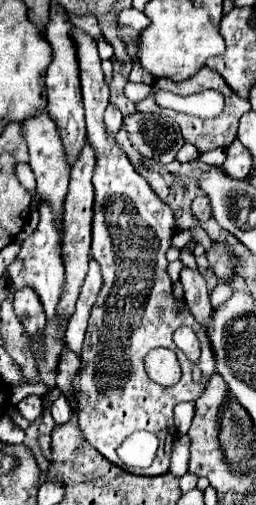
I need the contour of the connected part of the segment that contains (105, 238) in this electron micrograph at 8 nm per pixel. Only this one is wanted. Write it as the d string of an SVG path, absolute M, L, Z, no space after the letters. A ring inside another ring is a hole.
M73 28L69 32L69 36L73 38L75 50L77 50L79 80L81 80L81 92L83 92L83 104L85 104L85 116L87 116L87 142L93 146L95 158L97 158L97 164L95 164L95 170L93 170L95 220L93 220L91 252L93 252L93 258L99 262L101 274L103 274L103 286L101 286L101 292L97 294L97 302L91 308L89 326L87 326L87 332L85 332L79 376L71 382L73 398L75 398L75 404L77 404L79 430L81 430L81 436L87 440L87 444L93 446L111 464L115 464L115 466L119 466L119 468L123 468L127 472L133 472L133 474L159 476L159 474L165 474L169 470L171 448L173 448L173 440L175 440L173 416L167 414L165 410L173 410L173 406L183 402L183 400L197 400L203 394L205 384L207 384L207 382L195 384L191 380L191 362L173 344L173 332L179 326L191 326L195 330L195 334L199 338L199 344L201 344L203 378L209 378L215 372L215 360L213 360L213 352L209 348L209 340L207 340L205 328L201 324L197 324L197 320L189 314L187 306L175 306L175 298L171 294L171 280L169 280L169 276L165 272L165 268L167 268L165 252L169 250L169 242L171 242L173 232L175 232L175 228L173 228L175 226L175 216L173 216L171 208L165 202L161 202L159 196L151 190L147 180L137 174L137 170L133 168L131 160L127 158L127 154L119 148L115 136L111 136L107 132L107 128L105 128L103 112L105 112L105 108L109 104L109 86L107 86L105 74L101 70L101 58L97 54L97 44L95 44L93 36L89 36L87 32L83 32L79 28ZM159 346L175 350L175 354L177 354L177 358L181 362L183 376L173 388L161 388L145 372L145 362L143 360L145 360L147 352L153 350L153 348L159 348ZM135 430L151 430L159 438L159 454L157 454L155 462L149 468L125 468L125 464L115 454L115 450L125 440L125 436L129 436Z

